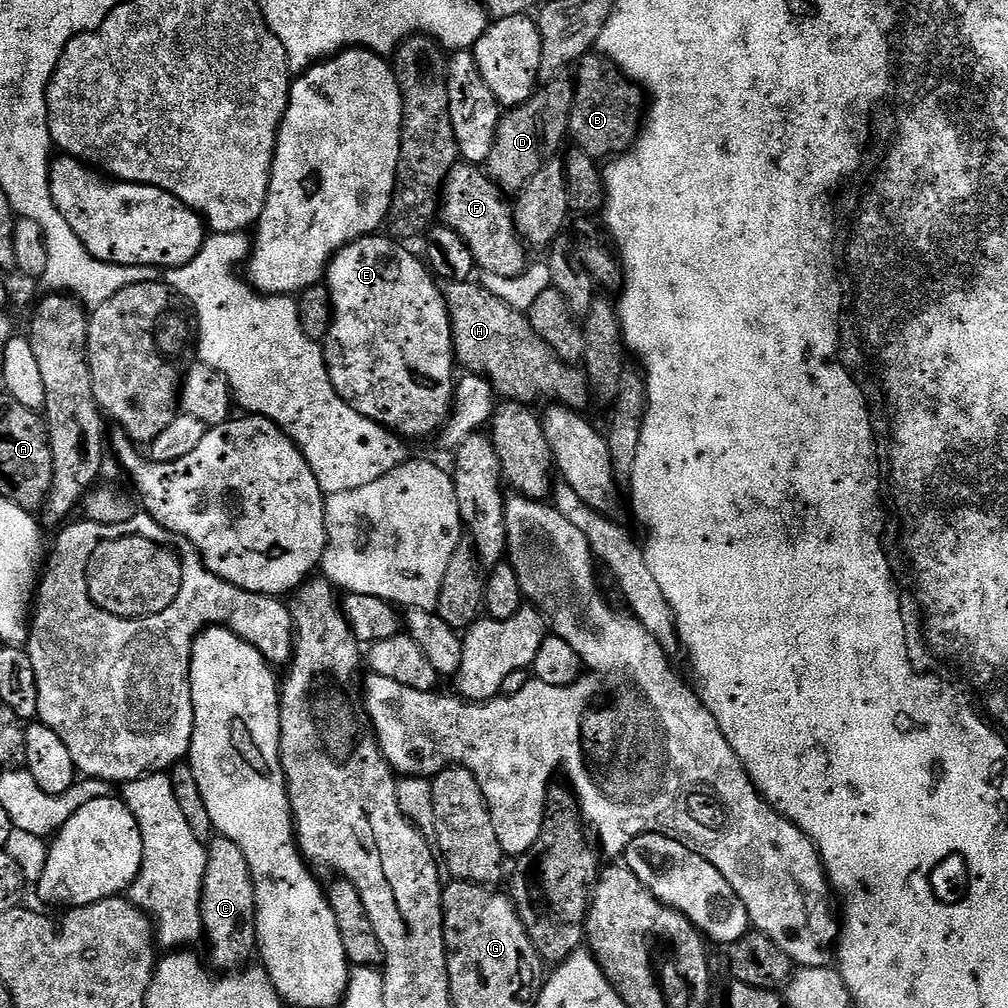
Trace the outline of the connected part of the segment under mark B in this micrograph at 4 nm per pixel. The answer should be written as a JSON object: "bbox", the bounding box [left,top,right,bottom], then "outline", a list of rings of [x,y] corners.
{"bbox":[568,55,642,162],"outline":[[[586,55],[575,65],[576,89],[568,118],[568,130],[570,140],[576,143],[573,145],[592,160],[600,162],[603,161],[603,156],[615,158],[632,147],[642,127],[642,92],[627,78],[620,78],[615,92],[608,81],[609,65],[605,57],[596,55]]]}

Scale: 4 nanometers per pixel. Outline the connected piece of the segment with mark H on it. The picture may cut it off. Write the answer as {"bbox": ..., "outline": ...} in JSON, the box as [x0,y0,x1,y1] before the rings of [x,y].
{"bbox":[442,283,590,406],"outline":[[[445,283],[442,288],[452,327],[455,363],[459,367],[461,364],[465,373],[483,374],[491,381],[493,393],[508,402],[532,406],[539,396],[548,400],[544,402],[556,402],[561,399],[560,392],[576,395],[580,400],[589,399],[590,389],[583,371],[576,366],[567,370],[561,367],[562,362],[536,332],[529,331],[528,338],[516,345],[520,328],[528,328],[527,315],[523,311],[515,312],[502,297],[474,283]]]}

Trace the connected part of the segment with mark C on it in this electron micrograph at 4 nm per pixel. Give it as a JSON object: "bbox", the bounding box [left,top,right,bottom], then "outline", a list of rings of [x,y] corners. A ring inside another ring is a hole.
{"bbox":[200,835,257,970],"outline":[[[217,835],[207,845],[208,861],[200,899],[202,936],[208,939],[206,960],[216,970],[236,970],[247,965],[257,951],[256,942],[256,891],[246,858],[234,842]],[[240,964],[240,965],[239,965]],[[216,967],[216,968],[214,968]]]}

